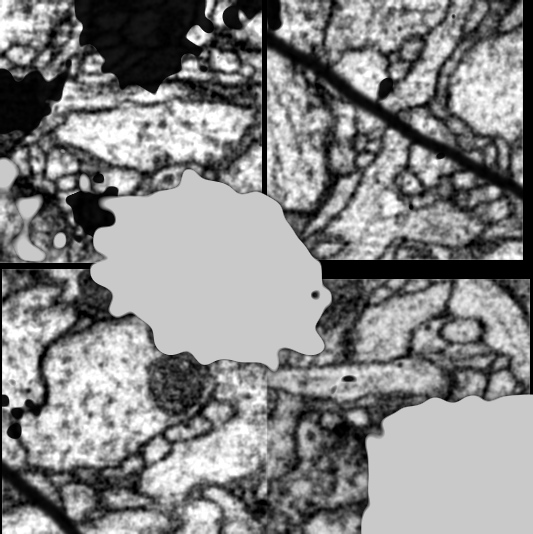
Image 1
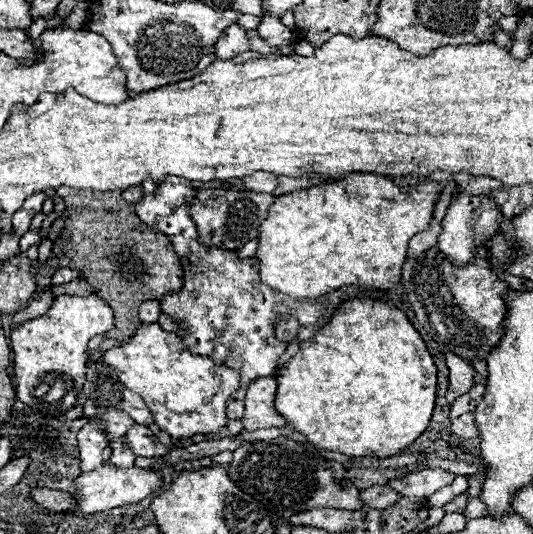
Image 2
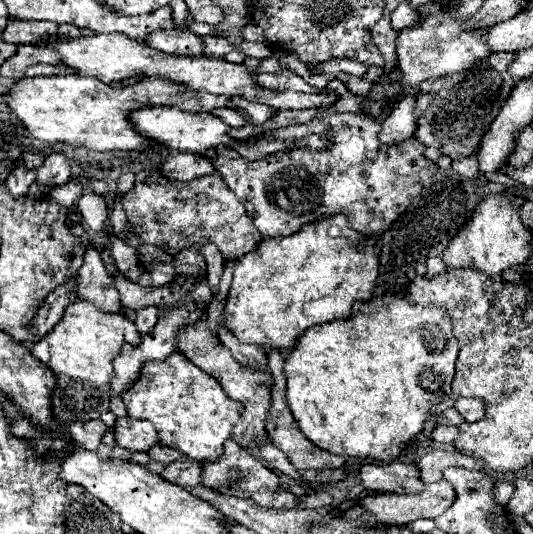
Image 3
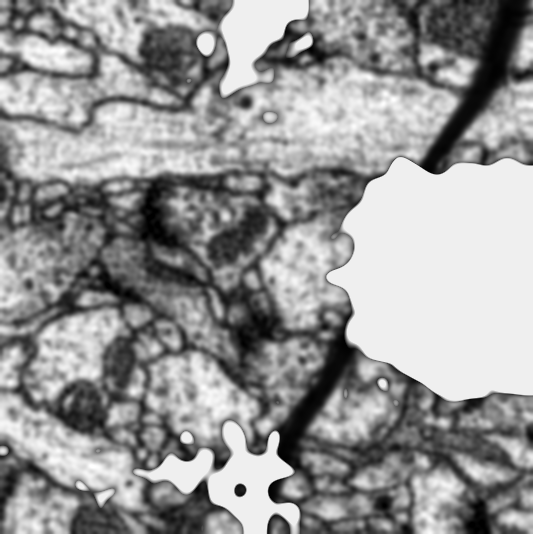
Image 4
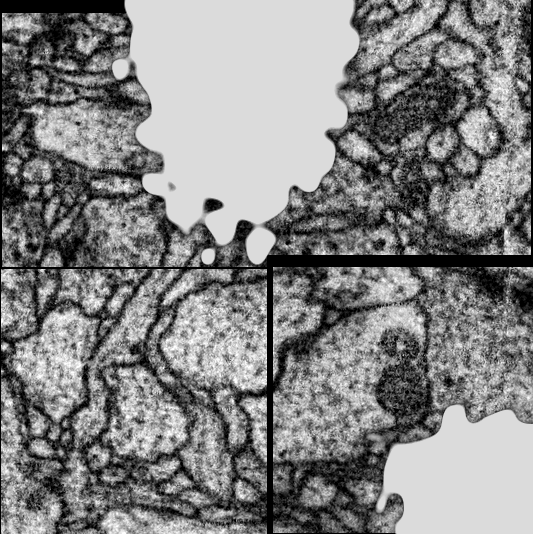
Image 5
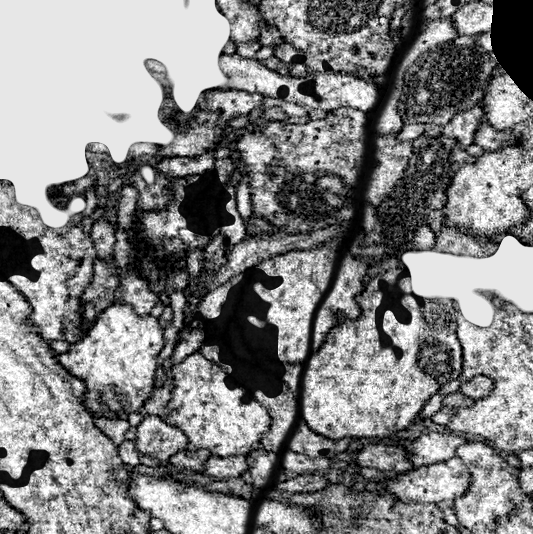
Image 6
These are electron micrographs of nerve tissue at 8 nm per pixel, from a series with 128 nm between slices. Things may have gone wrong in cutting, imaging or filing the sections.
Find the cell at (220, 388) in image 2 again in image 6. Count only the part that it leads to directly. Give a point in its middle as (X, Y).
(215, 412)

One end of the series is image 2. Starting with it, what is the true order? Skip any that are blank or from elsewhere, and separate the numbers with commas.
2, 4, 3, 6, 5, 1

